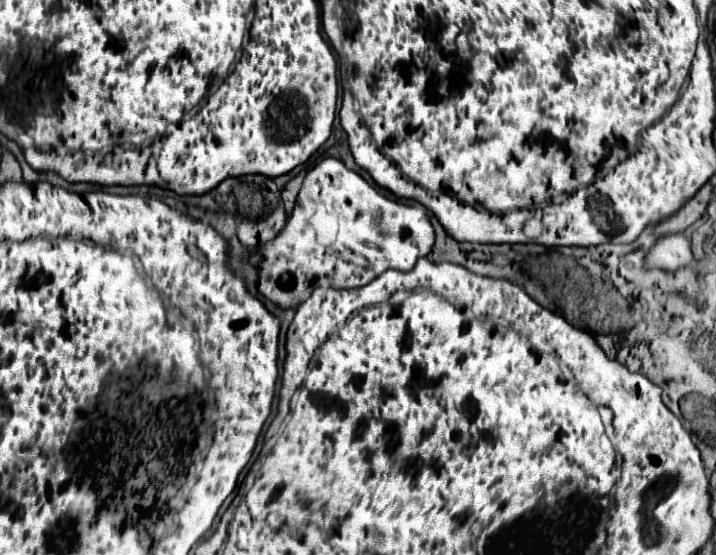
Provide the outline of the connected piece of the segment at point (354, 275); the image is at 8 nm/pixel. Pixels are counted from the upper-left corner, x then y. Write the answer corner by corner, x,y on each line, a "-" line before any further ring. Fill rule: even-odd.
326,157
306,173
294,211
280,235
256,249
256,253
260,253
260,261
256,263
258,293
280,309
296,309
314,287
326,287
326,283
336,289
364,287
388,269
408,271
416,265
418,257
426,257
432,251
432,245
434,229
424,207
402,205
384,197
358,173
346,169
340,159

